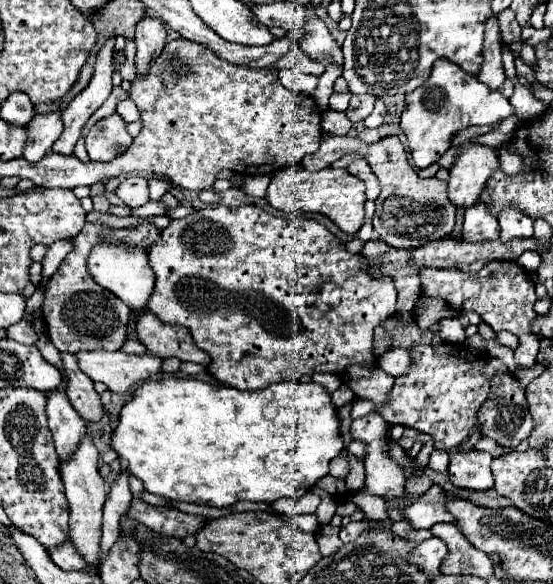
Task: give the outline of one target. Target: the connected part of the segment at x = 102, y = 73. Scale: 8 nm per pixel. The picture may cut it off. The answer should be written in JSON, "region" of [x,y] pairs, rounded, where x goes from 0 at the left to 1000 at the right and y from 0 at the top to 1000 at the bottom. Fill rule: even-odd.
{"region":[[[208,62],[193,65],[186,82],[175,89],[175,103],[172,103],[168,130],[165,130],[161,144],[114,188],[118,223],[107,233],[107,240],[96,247],[96,260],[132,264],[132,253],[136,253],[136,243],[143,240],[143,226],[146,226],[150,212],[201,161],[201,151],[204,151],[204,144],[201,144],[204,86],[208,86]]]}

